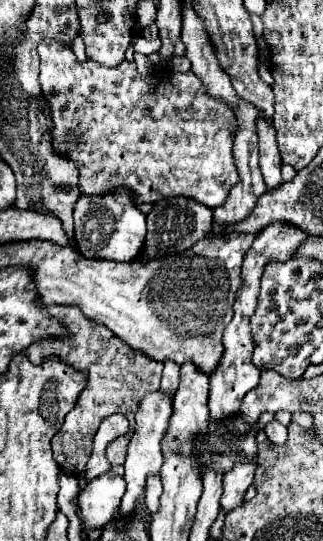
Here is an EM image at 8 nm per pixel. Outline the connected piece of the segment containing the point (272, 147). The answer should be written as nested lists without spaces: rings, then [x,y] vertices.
[[[262,114],[258,116],[258,138],[260,138],[260,170],[262,170],[262,178],[268,186],[268,190],[276,190],[282,184],[282,174],[280,174],[280,152],[278,152],[278,144],[276,144],[276,132],[274,128],[262,118]]]

